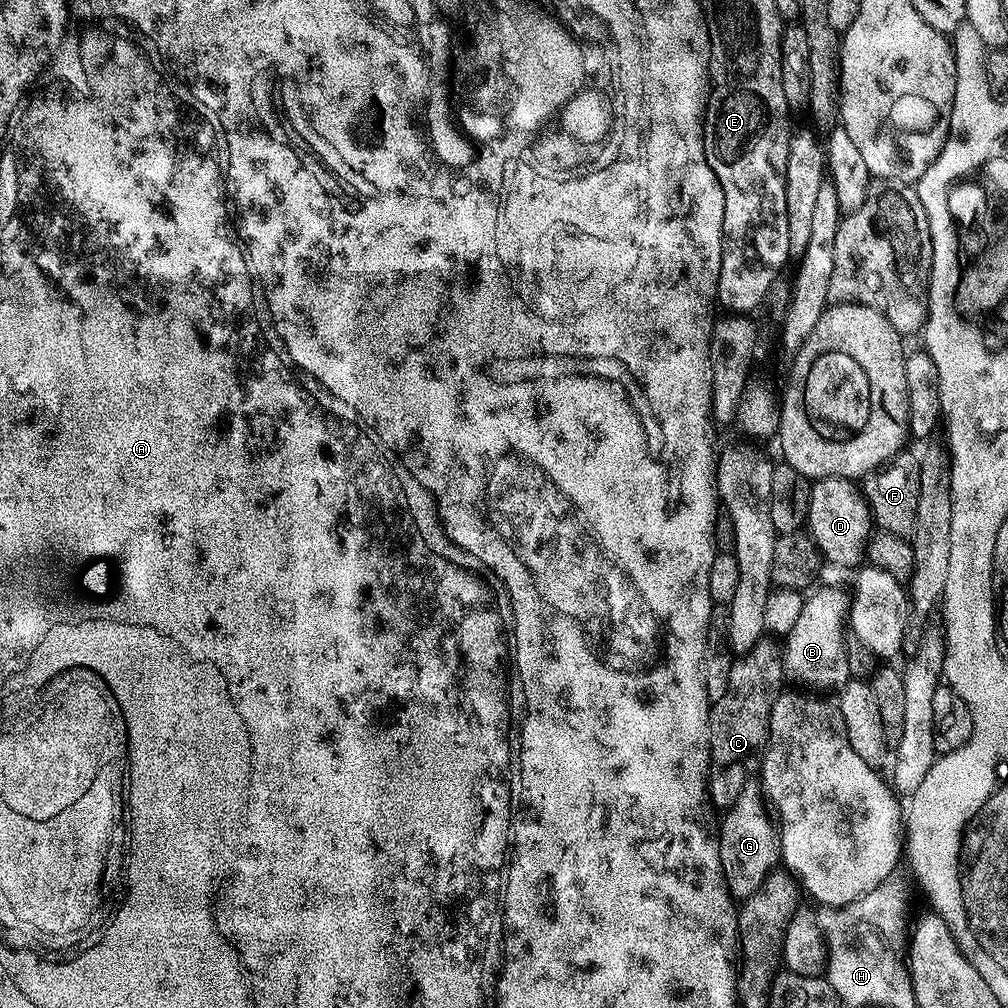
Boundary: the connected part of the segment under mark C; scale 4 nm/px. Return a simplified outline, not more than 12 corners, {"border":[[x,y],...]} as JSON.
{"border":[[772,638],[731,661],[708,710],[708,796],[742,794],[785,691]]}

